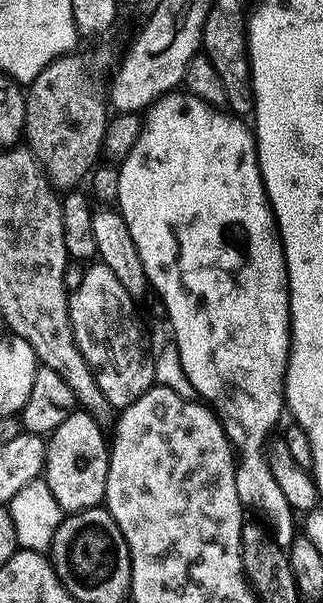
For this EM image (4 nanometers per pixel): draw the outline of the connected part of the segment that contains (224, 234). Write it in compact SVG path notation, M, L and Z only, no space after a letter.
M173 90L167 94L160 96L159 99L155 99L146 108L143 113L144 125L140 128L140 133L136 136L136 141L132 144L132 149L128 152L128 157L124 160L124 165L119 165L118 171L120 173L120 181L118 182L118 194L116 199L118 201L118 211L123 216L126 226L130 230L130 238L134 238L134 246L138 246L138 258L142 258L142 266L146 270L148 275L148 282L153 293L157 292L160 295L160 300L164 303L164 308L168 311L168 320L172 323L172 332L174 337L174 343L178 348L178 354L181 355L182 370L185 371L186 376L193 382L193 386L198 394L209 392L212 395L210 399L211 407L214 409L217 416L220 417L225 432L228 433L228 439L237 449L238 460L241 465L244 464L245 469L248 470L264 470L268 466L268 457L265 451L262 449L264 441L263 433L268 428L268 423L272 424L280 416L280 411L283 413L286 408L286 401L284 399L284 372L288 368L288 354L290 351L290 345L292 342L292 315L288 309L288 267L286 266L286 258L284 257L284 241L280 239L280 230L276 227L276 215L272 212L272 205L268 203L268 195L264 189L264 179L260 173L260 163L256 157L256 142L253 133L250 131L243 119L237 118L235 115L229 114L227 111L221 110L219 107L210 105L204 100L200 100L199 97L193 96L184 90Z

